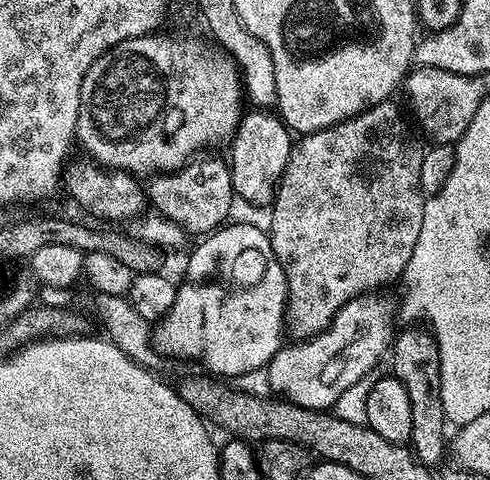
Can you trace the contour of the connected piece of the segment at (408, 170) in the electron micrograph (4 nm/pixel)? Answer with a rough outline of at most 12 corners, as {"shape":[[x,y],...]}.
{"shape":[[392,99],[294,143],[287,328],[405,271],[423,144]]}

